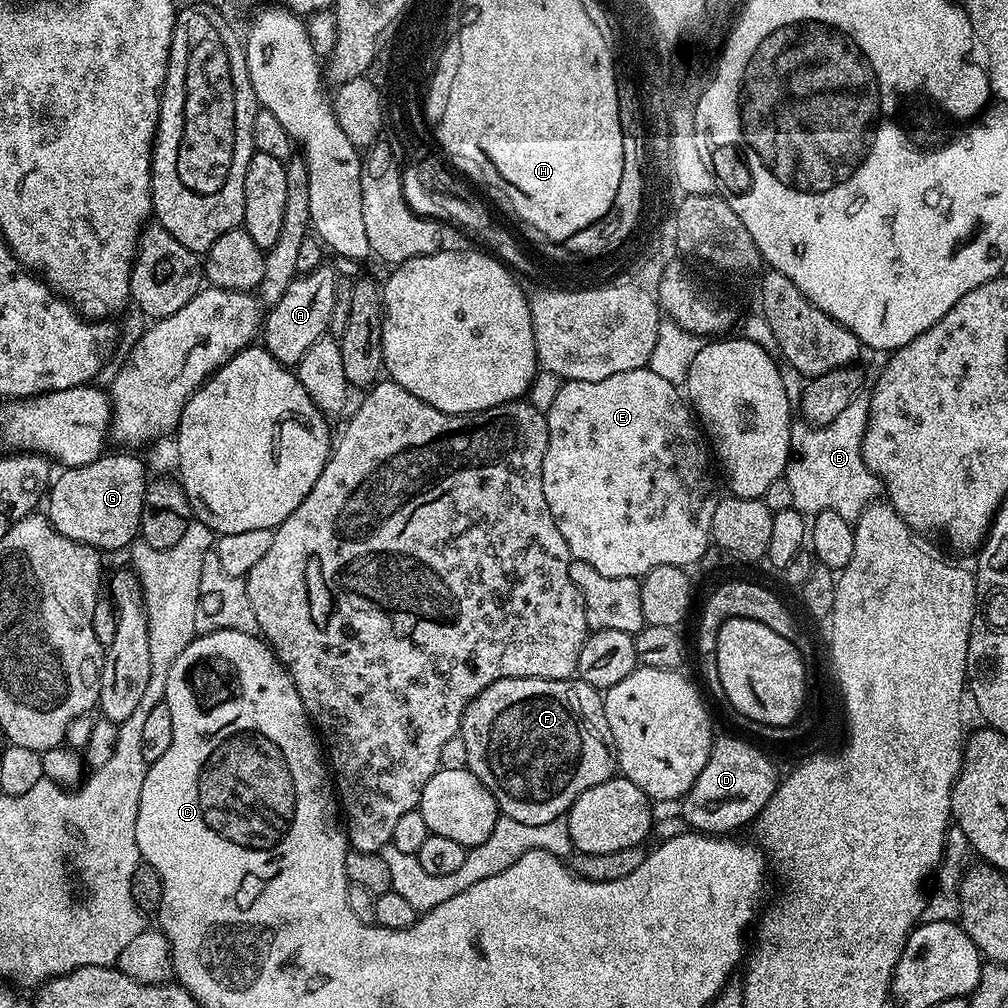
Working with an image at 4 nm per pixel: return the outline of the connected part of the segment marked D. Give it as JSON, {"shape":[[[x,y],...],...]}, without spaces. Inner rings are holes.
{"shape":[[[717,735],[712,741],[712,749],[706,758],[706,766],[702,766],[702,774],[694,778],[694,786],[679,801],[678,812],[683,816],[684,823],[689,829],[701,834],[732,834],[735,828],[740,828],[743,824],[751,825],[755,821],[757,814],[770,802],[778,783],[776,768],[755,748],[752,744],[747,744],[744,740],[739,740],[736,736]]]}

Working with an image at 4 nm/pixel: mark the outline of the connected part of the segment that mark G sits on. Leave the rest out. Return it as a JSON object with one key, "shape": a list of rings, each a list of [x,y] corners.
{"shape":[[[105,454],[100,459],[90,462],[86,466],[64,468],[51,481],[46,493],[46,515],[54,530],[66,538],[79,544],[89,544],[91,548],[112,552],[115,548],[127,549],[137,539],[140,531],[140,519],[144,509],[144,493],[148,491],[149,477],[144,477],[146,464],[136,456],[111,456]]]}

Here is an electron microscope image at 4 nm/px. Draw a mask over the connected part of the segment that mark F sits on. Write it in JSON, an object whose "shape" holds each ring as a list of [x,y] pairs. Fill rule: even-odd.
{"shape":[[[503,676],[495,680],[465,707],[459,739],[464,740],[467,768],[492,791],[497,809],[514,818],[514,822],[526,822],[526,826],[542,826],[561,819],[578,794],[613,779],[618,768],[601,689],[579,678],[547,680]]]}

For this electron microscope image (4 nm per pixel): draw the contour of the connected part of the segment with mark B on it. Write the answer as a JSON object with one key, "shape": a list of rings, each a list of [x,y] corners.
{"shape":[[[857,394],[834,422],[829,425],[813,427],[805,422],[796,422],[792,426],[792,454],[788,457],[788,466],[784,470],[783,479],[790,482],[790,490],[794,493],[792,507],[805,514],[815,514],[822,510],[834,510],[834,514],[842,514],[842,518],[855,521],[863,514],[869,504],[879,501],[882,496],[882,485],[876,475],[866,466],[862,458],[862,438],[868,425],[868,396]]]}

